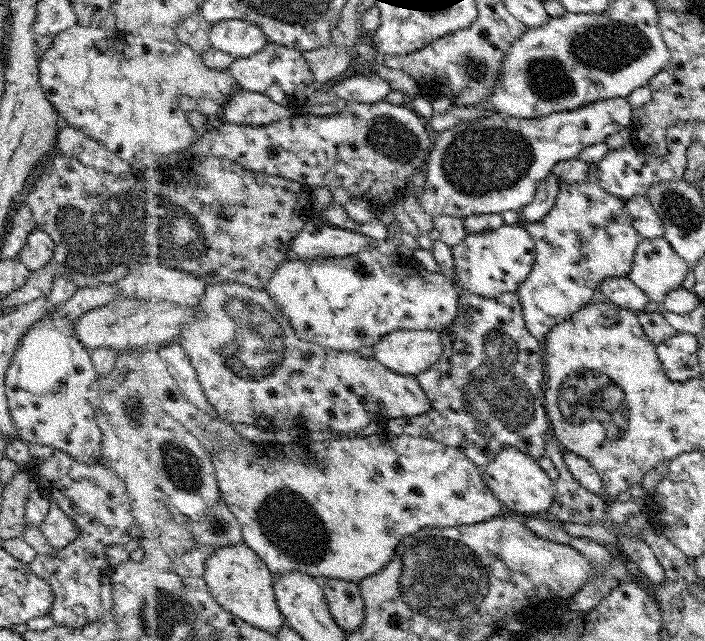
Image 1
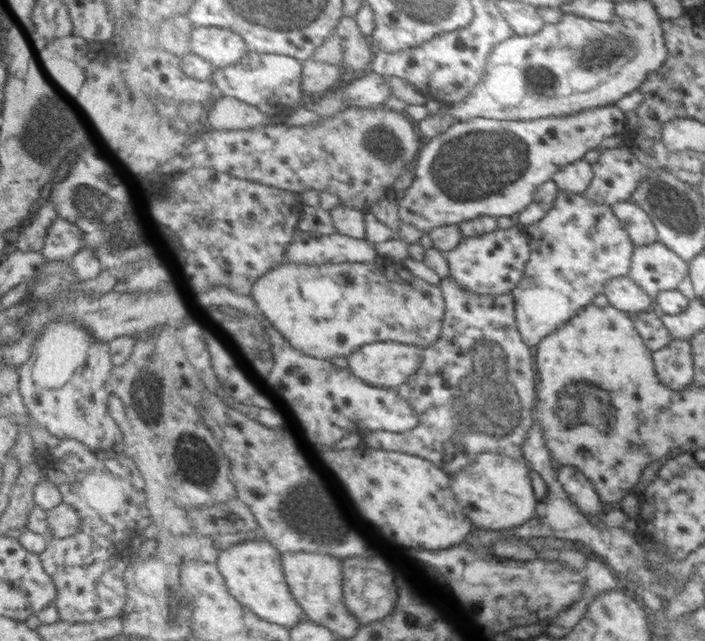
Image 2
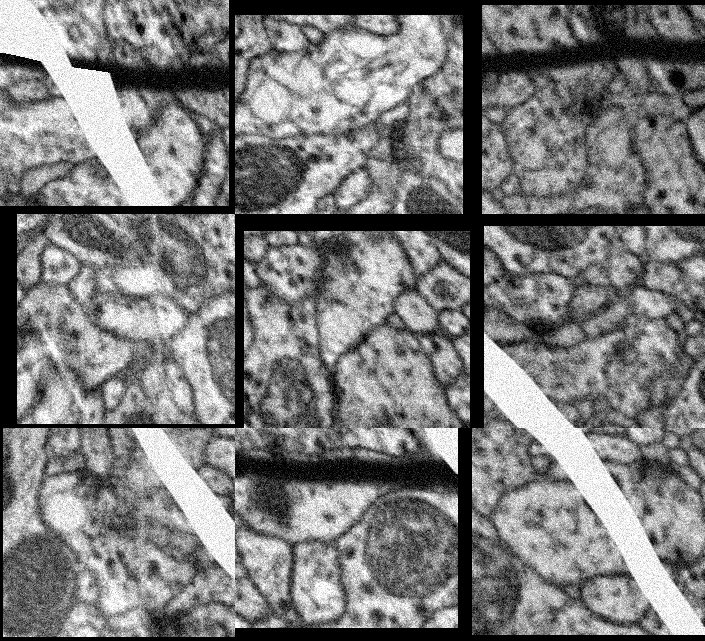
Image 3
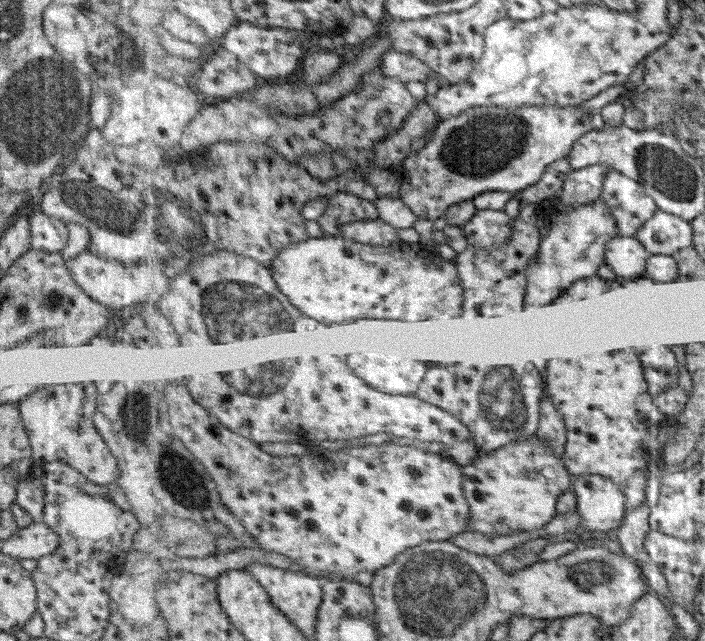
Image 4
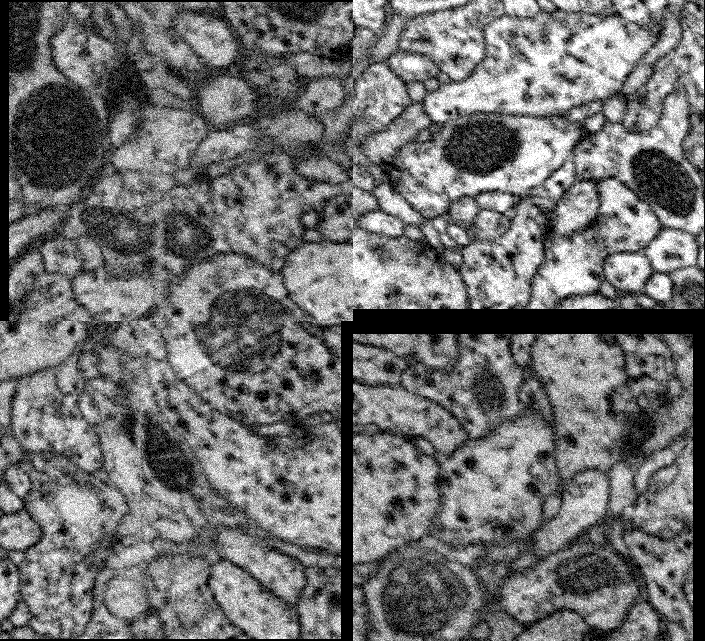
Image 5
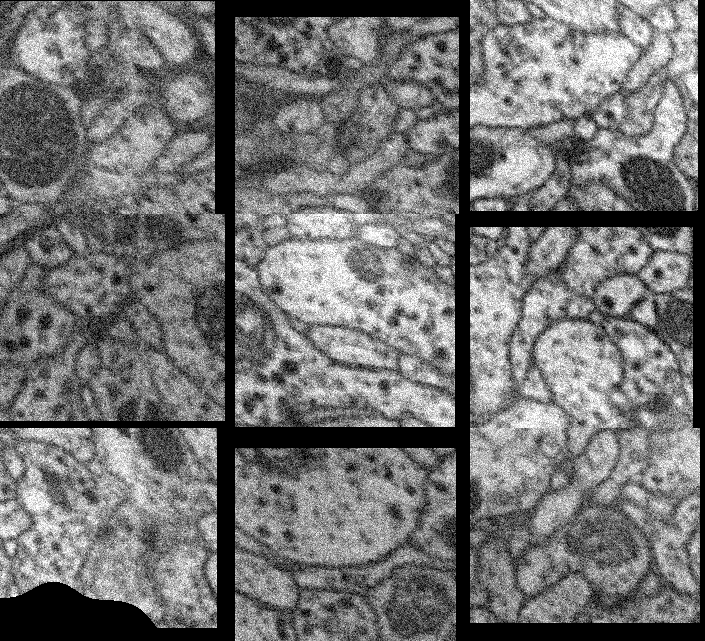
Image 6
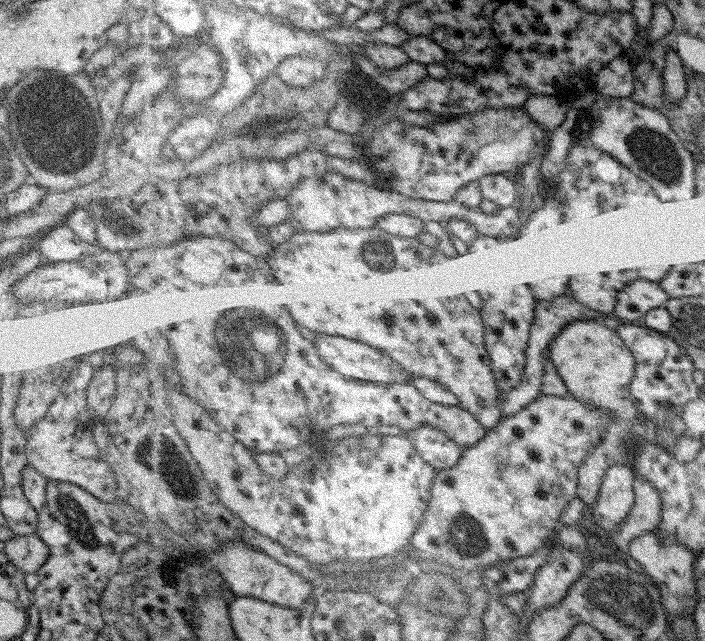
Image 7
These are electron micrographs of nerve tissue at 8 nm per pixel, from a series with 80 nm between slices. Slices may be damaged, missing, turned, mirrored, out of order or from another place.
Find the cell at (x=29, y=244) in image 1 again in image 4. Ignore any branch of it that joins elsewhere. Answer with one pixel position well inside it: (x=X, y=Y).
(x=48, y=235)

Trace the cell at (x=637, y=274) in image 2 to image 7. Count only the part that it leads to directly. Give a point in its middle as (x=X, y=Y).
(x=690, y=280)

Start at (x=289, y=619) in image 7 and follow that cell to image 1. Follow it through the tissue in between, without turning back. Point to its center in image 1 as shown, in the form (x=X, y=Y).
(x=242, y=582)

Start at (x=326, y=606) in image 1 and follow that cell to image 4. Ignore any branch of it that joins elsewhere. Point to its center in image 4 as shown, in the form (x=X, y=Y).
(x=299, y=596)

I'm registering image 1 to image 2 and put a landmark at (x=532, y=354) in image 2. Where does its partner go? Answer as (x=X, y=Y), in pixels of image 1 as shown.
(x=540, y=348)

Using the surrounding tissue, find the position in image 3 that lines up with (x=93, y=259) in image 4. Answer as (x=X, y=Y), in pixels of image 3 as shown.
(x=105, y=292)

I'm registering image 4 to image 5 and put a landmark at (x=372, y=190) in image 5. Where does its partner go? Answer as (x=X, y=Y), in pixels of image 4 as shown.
(x=372, y=197)

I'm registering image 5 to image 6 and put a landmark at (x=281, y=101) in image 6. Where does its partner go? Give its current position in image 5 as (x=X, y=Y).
(x=300, y=86)

